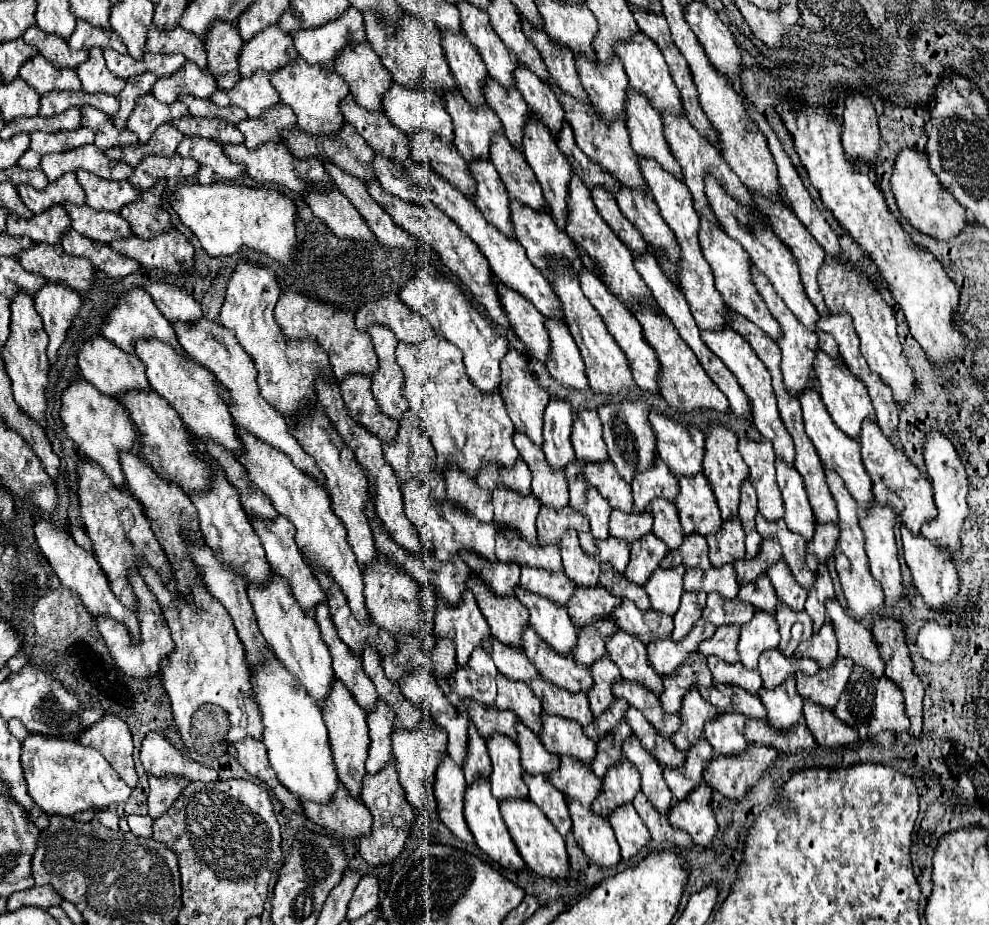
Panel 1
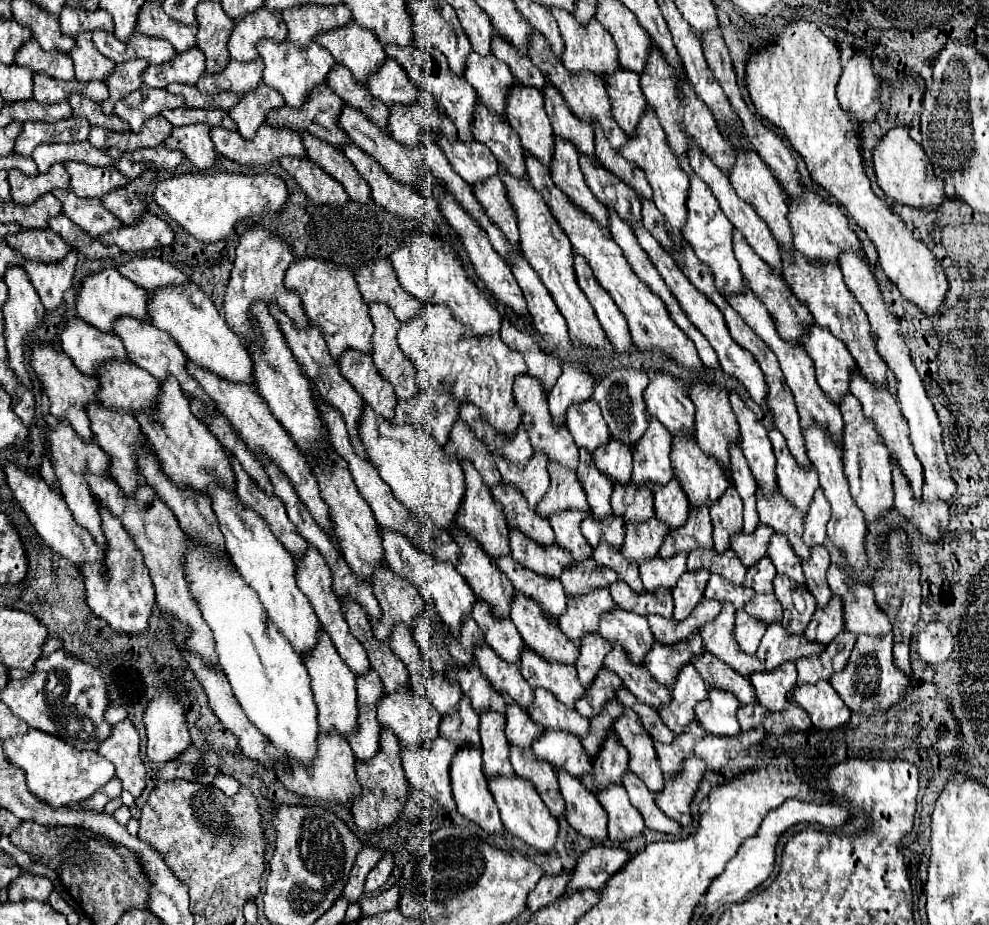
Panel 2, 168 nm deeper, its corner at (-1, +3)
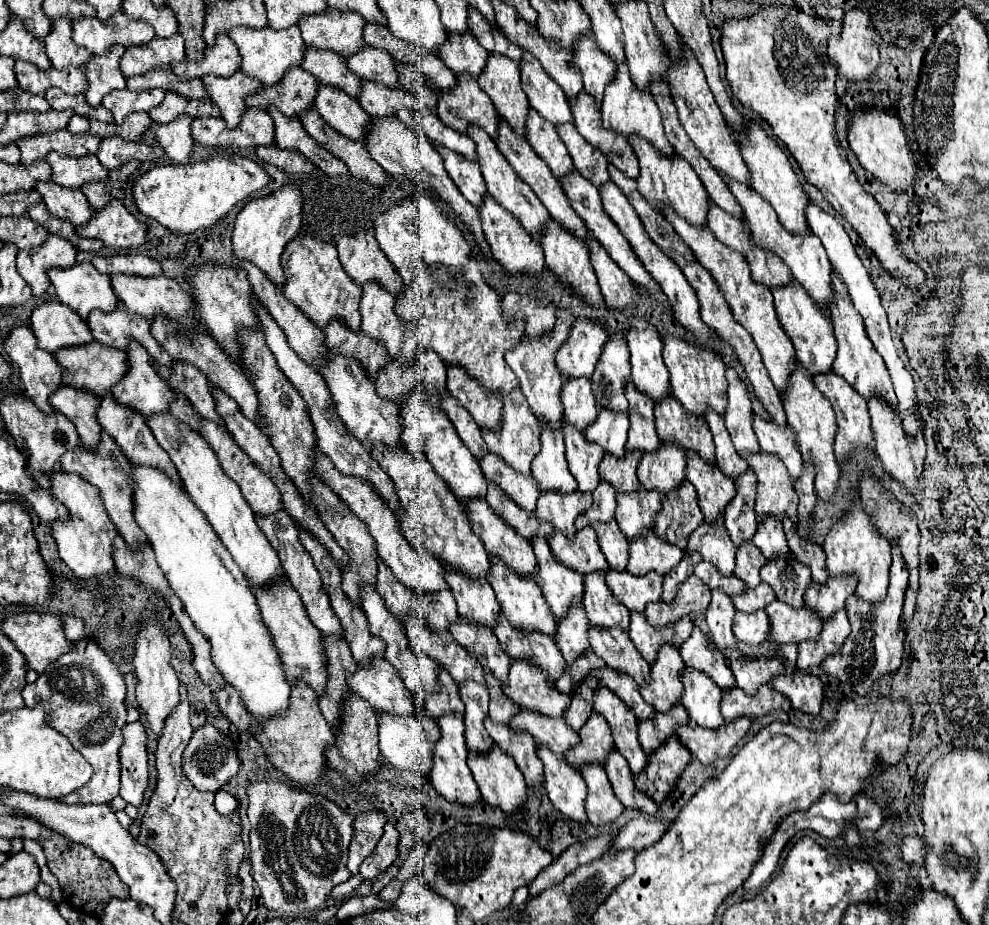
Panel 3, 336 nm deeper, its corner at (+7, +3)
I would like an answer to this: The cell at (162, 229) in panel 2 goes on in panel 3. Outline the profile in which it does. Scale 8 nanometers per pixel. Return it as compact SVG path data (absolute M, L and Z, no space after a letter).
M116 199L104 209L92 211L90 221L84 227L76 227L76 231L80 237L96 237L112 249L138 247L146 241L146 225L130 215Z

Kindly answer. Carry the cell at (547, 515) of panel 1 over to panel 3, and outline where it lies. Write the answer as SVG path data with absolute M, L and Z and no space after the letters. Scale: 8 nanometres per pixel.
M540 425L540 429L542 429L540 431L542 449L532 461L532 475L540 483L542 491L572 493L576 489L576 479L572 477L564 457L562 425L560 425L560 433L552 433L552 429L544 429L544 425Z

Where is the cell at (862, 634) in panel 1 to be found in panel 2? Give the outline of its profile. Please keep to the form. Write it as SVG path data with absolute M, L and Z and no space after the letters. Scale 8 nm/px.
M832 563L828 569L828 585L830 585L830 591L836 597L840 597L844 603L844 631L856 637L888 635L892 625L888 617L884 617L884 613L878 609L872 589L862 583L848 585L846 581L858 581L858 579L848 577L838 565Z

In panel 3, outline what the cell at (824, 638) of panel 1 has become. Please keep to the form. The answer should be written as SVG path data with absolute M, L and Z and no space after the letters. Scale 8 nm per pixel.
M828 577L824 585L816 585L810 581L804 601L806 607L816 609L822 619L828 619L834 611L844 607L846 597L856 591L856 577Z

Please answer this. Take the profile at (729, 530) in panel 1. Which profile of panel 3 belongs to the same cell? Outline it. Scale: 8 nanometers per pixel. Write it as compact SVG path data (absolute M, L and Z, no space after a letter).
M686 453L686 457L688 481L692 481L698 493L700 509L706 521L712 523L736 495L734 479L724 475L716 465L708 465L702 457L696 457L696 453Z

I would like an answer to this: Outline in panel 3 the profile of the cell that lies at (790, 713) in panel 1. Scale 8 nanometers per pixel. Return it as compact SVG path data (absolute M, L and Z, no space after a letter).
M746 657L744 661L730 661L728 663L736 685L746 693L756 693L760 685L766 685L772 681L774 675L784 673L784 661L782 657Z

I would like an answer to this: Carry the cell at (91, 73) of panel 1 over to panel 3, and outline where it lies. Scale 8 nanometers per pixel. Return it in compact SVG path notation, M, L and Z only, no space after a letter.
M68 17L52 21L52 31L44 37L44 47L48 59L52 61L52 67L56 69L64 69L68 65L82 67L90 57L88 49L78 47L72 41L72 25Z

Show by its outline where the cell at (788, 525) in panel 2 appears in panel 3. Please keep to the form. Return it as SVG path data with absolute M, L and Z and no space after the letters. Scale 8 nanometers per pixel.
M742 453L748 461L750 469L756 473L756 515L758 519L764 517L778 517L782 519L784 513L798 521L798 497L792 487L792 479L788 475L786 465L772 453Z

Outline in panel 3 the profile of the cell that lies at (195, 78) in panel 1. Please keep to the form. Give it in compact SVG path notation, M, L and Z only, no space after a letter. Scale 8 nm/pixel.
M180 33L166 39L154 37L148 45L134 45L132 49L126 49L120 59L120 71L124 77L132 77L156 67L170 67L172 61L186 61L184 37Z

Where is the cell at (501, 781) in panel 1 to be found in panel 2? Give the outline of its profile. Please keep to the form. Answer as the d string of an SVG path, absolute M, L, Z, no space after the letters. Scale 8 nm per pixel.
M494 711L480 713L480 737L482 737L482 761L488 779L512 777L510 743L504 735L504 715Z

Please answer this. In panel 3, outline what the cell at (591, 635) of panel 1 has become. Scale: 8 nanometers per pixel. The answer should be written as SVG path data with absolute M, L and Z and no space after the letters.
M534 537L532 543L536 561L538 561L538 571L536 571L536 583L542 587L544 597L550 605L552 615L564 617L568 613L568 607L574 599L582 599L584 595L584 583L582 575L560 561L552 557L550 545L544 537Z

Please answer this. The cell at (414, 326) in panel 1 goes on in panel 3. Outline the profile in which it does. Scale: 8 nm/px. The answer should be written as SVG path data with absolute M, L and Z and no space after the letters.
M374 229L368 233L356 233L356 237L336 237L336 249L340 253L340 263L344 271L358 283L378 281L392 293L402 293L404 283L396 273L388 257L378 249Z

